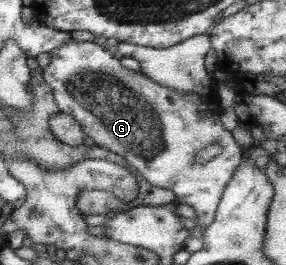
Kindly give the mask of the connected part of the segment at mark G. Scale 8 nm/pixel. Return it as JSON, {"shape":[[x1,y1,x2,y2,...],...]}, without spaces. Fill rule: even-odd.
{"shape":[[70,37,63,45,51,49,49,63,41,72,45,82,51,87,58,111,73,116,81,132,85,137,91,138,95,146,120,155,147,183,171,191,179,204,185,203,192,207,195,225,206,228,213,221,221,194,246,151,225,131,219,120,219,113,209,110,199,112,197,94,183,94,149,80,139,71,128,71,120,65,118,56,111,48,103,48,91,41,77,41],[211,142,221,144,221,153,215,155,211,161,196,163,195,153]]}

